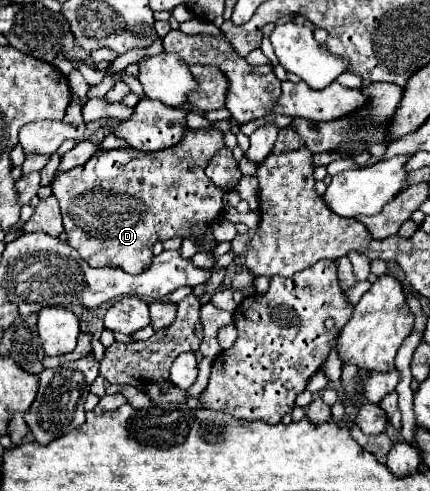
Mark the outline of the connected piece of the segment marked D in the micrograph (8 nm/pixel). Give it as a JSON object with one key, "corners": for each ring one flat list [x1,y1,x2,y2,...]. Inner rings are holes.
{"corners":[[186,129,182,139,160,151,140,151,132,147,120,147,112,151,100,151,84,165,56,175,52,181,52,193,56,195,68,243,80,253,80,257,94,265,118,265,126,273,140,273,152,261,152,245,172,237,192,237,200,243,200,251,214,251,218,245,212,233,212,223,222,215,224,189,216,187,204,173,208,161,224,149,224,133,218,129]]}

